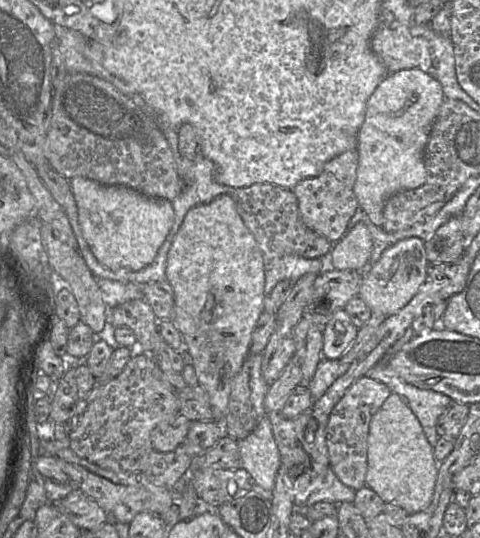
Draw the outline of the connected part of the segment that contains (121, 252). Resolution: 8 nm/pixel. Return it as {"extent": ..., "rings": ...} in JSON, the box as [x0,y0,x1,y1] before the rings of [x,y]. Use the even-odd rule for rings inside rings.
{"extent":[69,176,174,270],"rings":[[[76,176],[69,179],[85,240],[97,260],[110,269],[140,270],[156,257],[173,223],[174,209],[167,199],[147,196],[124,185],[104,185]]]}

